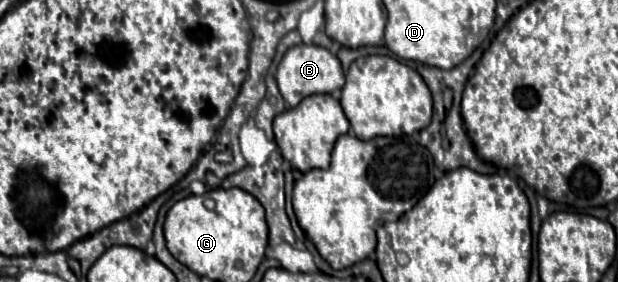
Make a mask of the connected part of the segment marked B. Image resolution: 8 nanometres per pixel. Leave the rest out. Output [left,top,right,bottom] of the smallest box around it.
[276,45,344,107]

